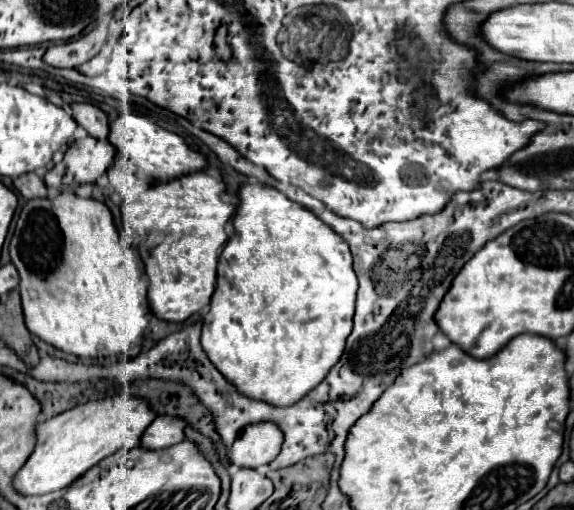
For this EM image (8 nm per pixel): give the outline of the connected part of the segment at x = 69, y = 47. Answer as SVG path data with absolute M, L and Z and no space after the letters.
M100 22L92 32L84 34L78 40L50 46L48 52L44 54L44 60L46 64L56 68L78 68L102 50L106 36L108 36L108 26L106 22Z

